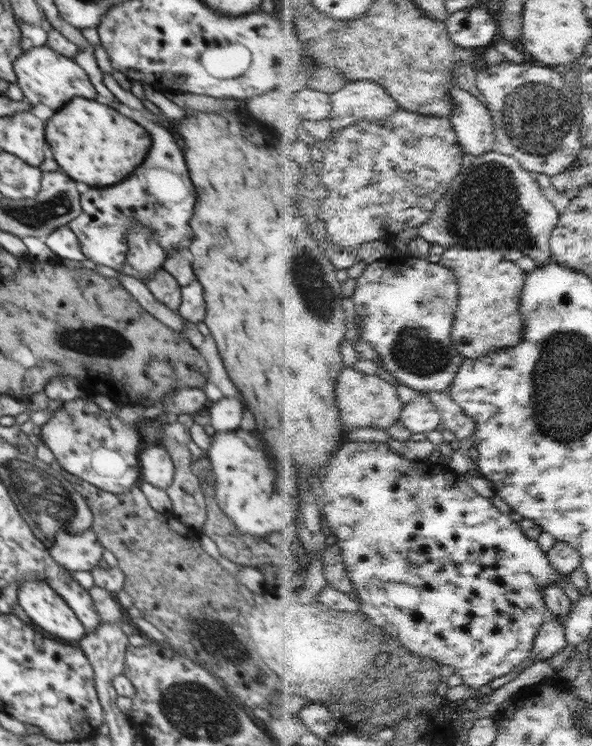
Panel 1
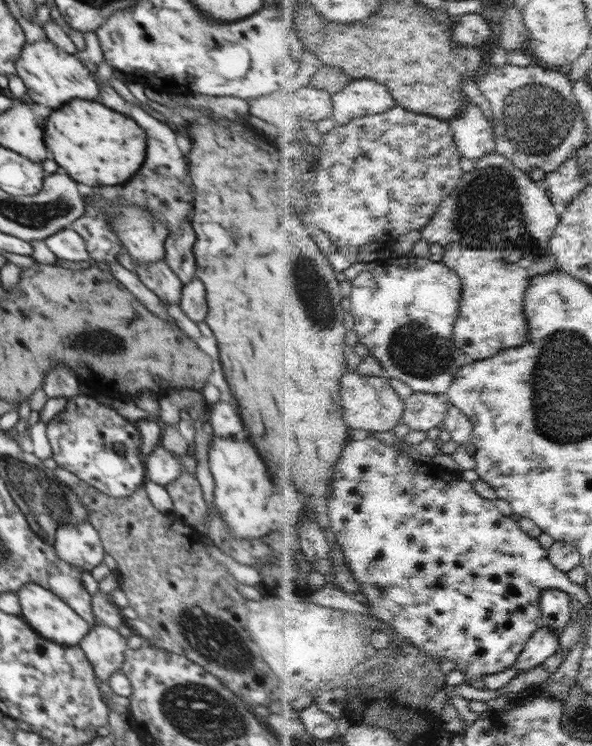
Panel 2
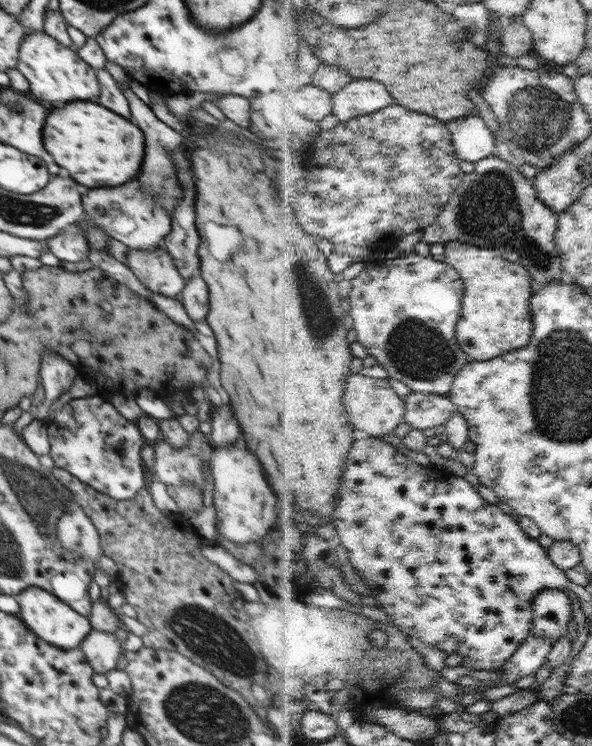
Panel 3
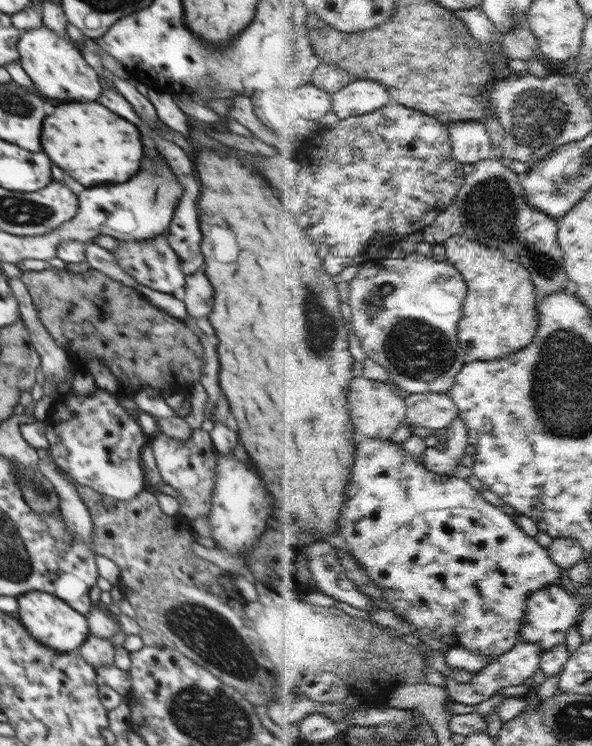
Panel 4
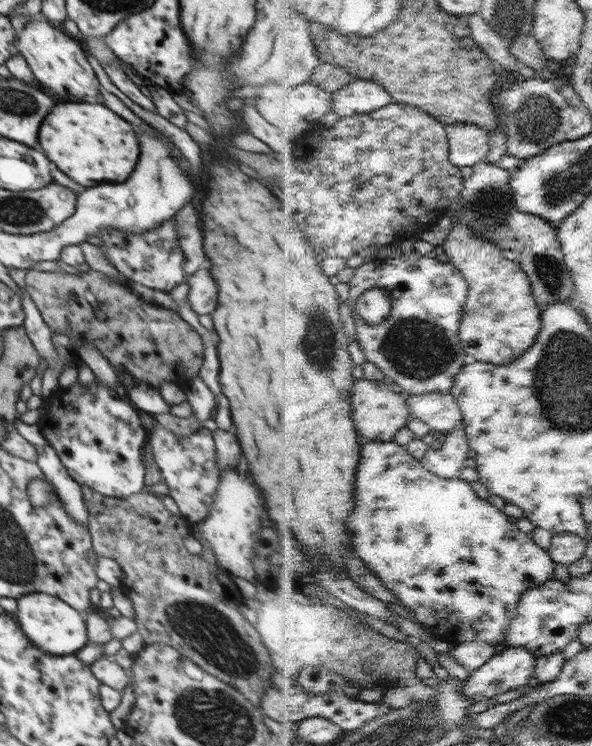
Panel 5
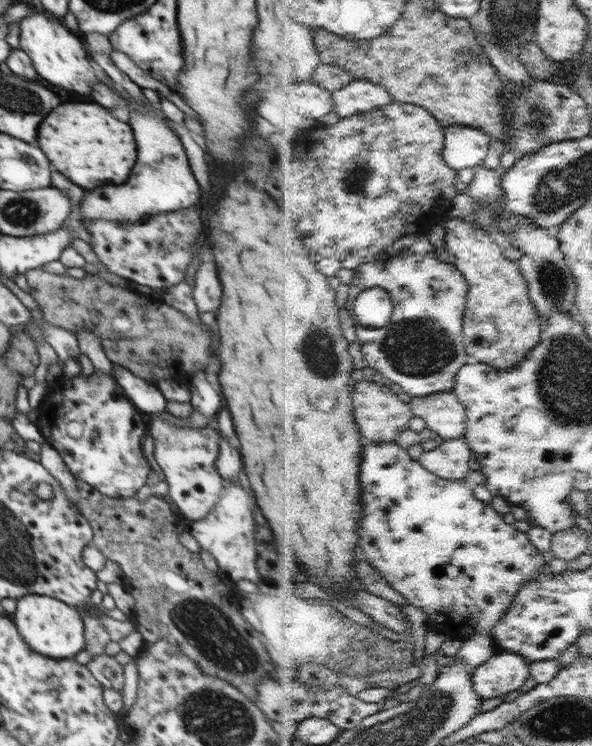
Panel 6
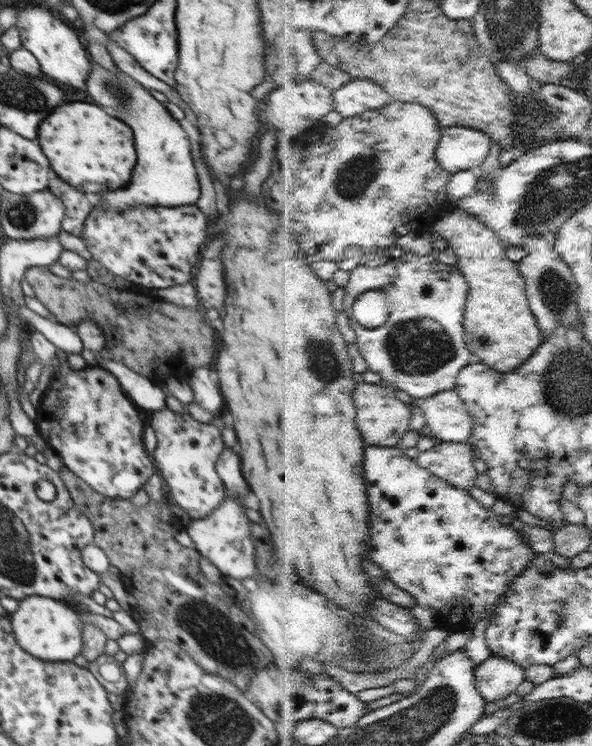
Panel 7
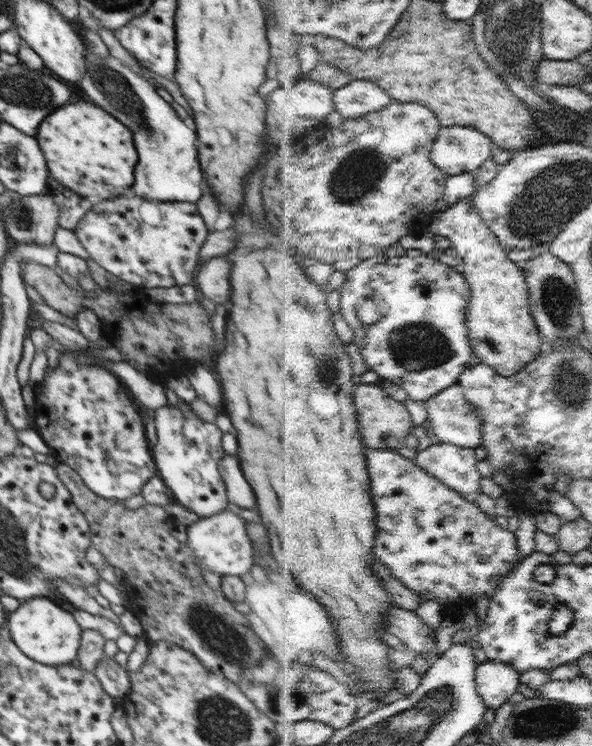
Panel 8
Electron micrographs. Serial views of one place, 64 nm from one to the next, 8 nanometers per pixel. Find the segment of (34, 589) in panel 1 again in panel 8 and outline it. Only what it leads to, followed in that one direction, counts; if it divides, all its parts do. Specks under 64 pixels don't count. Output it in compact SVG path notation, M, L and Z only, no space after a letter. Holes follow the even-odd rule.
M48 597L23 600L14 612L8 613L6 622L16 647L36 662L48 666L64 665L78 656L83 630L70 611L55 604Z

